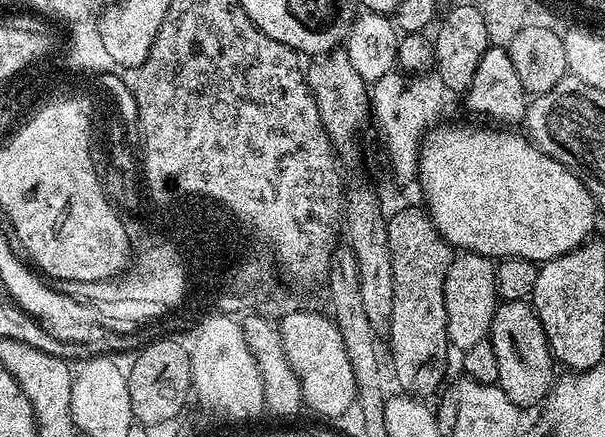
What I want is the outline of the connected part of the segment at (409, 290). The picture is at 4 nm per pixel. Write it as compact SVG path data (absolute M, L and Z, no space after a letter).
M412 205L409 209L398 210L393 217L389 216L386 221L388 242L392 252L392 282L394 283L390 310L392 322L388 325L388 331L392 335L390 354L397 371L396 381L412 395L414 395L414 387L410 387L410 383L412 383L410 371L414 369L414 379L420 379L422 375L426 375L424 371L426 371L426 363L430 359L430 355L426 351L434 351L434 353L436 351L450 351L448 332L446 331L444 284L446 283L446 271L450 271L450 263L454 256L453 246L449 245L448 240L436 230L436 224L429 217L427 208L417 205Z

